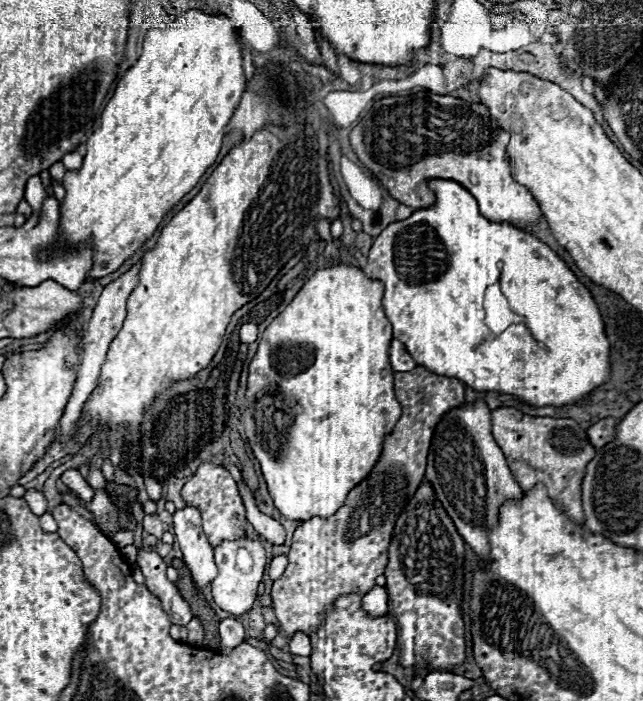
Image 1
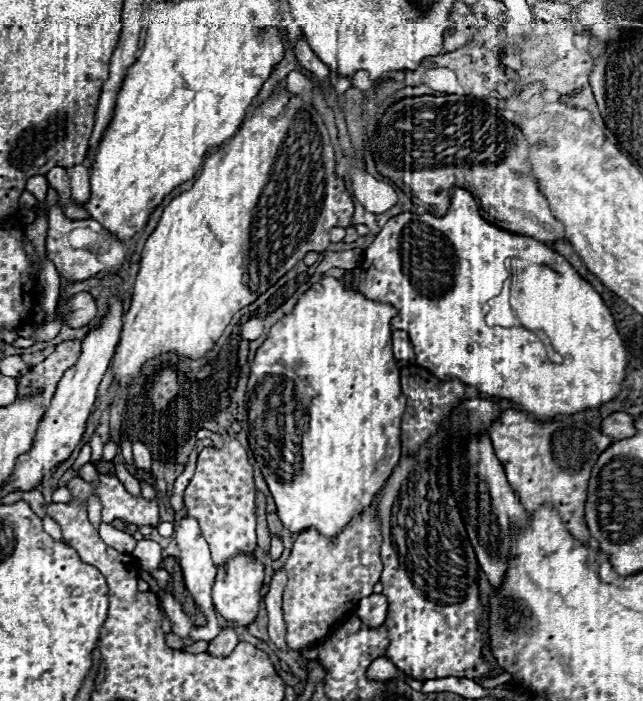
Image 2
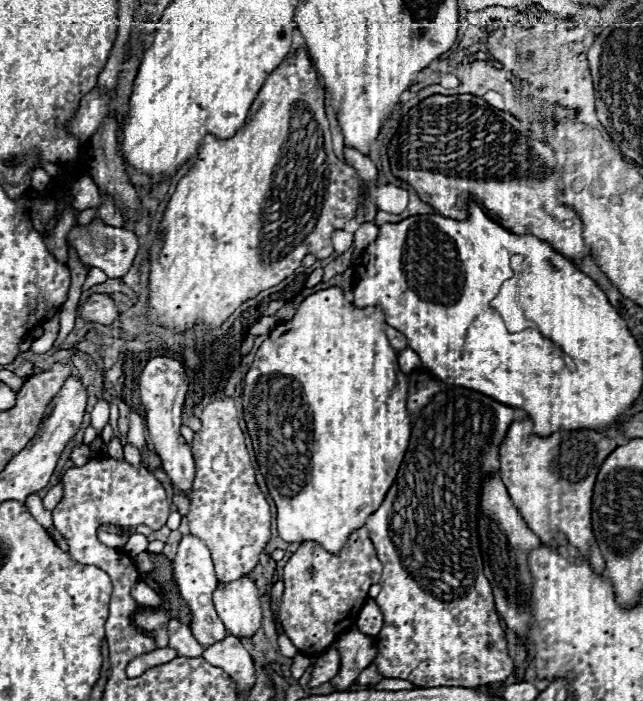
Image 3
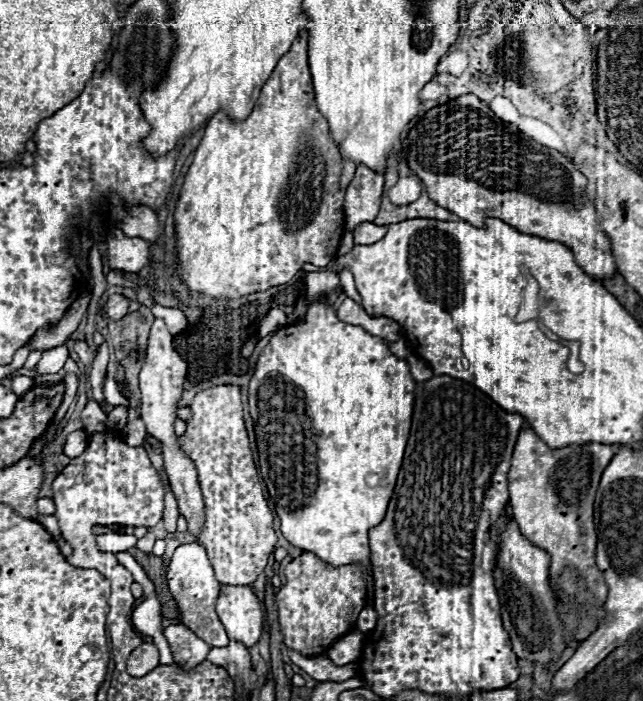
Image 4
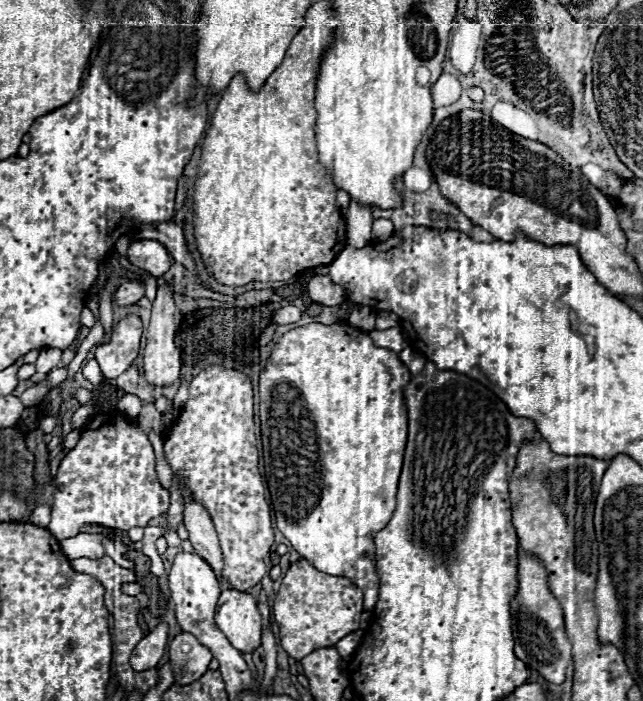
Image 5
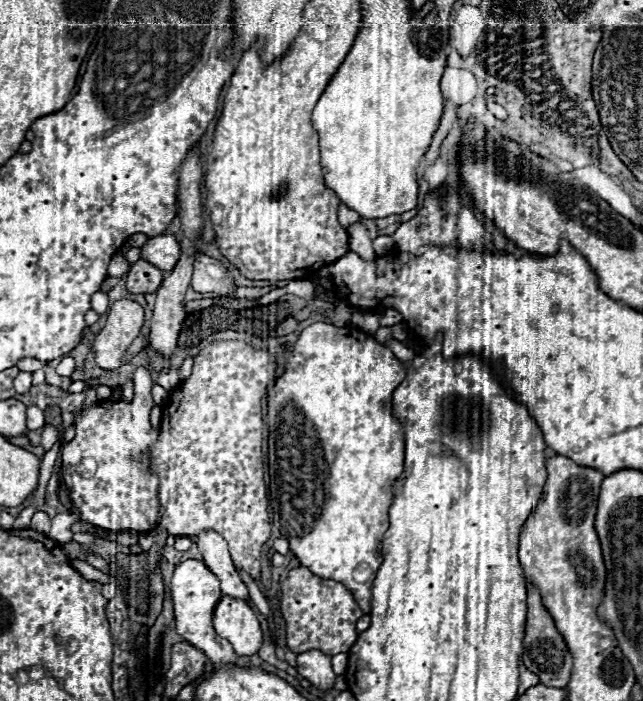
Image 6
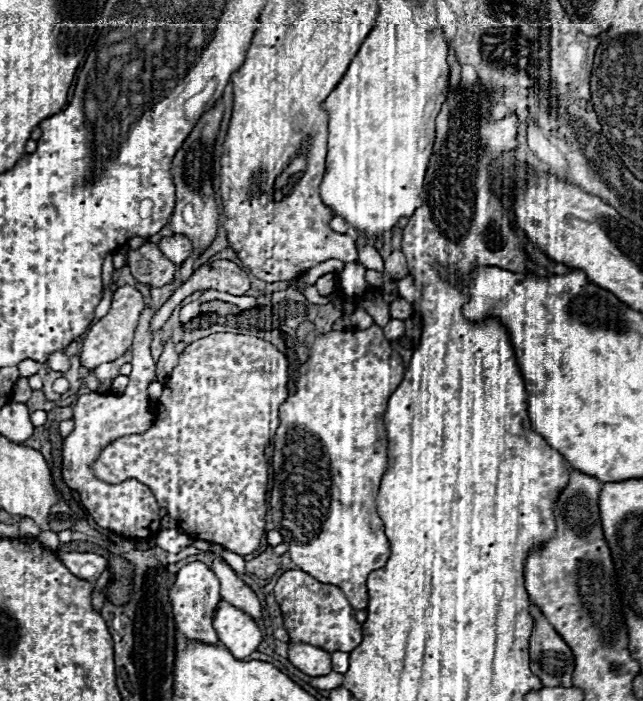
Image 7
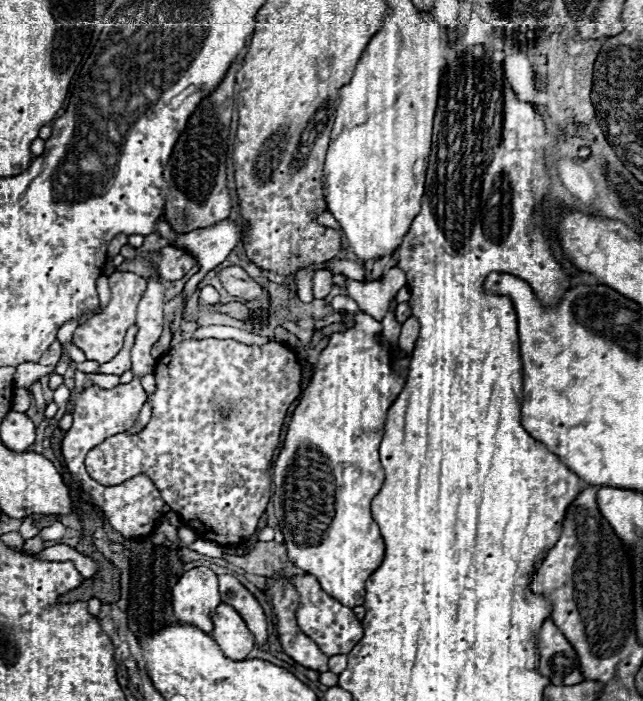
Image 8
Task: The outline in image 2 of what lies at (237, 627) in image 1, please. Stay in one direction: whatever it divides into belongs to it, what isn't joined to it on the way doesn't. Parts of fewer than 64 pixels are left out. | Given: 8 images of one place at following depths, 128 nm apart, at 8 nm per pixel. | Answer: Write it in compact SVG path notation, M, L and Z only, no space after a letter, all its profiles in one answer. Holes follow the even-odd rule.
M224 628L220 632L220 636L216 636L216 640L210 642L208 654L210 656L216 656L216 658L224 658L224 656L228 656L236 648L236 644L238 644L236 632L232 628Z

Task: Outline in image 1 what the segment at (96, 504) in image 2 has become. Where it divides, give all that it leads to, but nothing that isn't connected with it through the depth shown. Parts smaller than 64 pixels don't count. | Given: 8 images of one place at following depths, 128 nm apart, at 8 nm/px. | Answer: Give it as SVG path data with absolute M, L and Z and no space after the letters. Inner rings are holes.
M76 468L66 470L66 472L62 474L62 482L64 482L70 490L78 492L78 496L80 496L84 502L92 502L94 490L92 490L90 484L84 480L84 476L80 474L80 470L76 470Z

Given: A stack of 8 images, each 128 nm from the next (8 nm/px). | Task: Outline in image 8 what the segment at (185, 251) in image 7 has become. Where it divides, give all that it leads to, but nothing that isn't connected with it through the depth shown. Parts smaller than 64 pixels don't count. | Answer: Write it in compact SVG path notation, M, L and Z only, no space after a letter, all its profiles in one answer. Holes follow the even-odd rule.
M220 220L210 228L198 228L196 232L186 232L178 238L176 248L184 248L196 256L196 262L202 266L200 272L188 280L184 286L186 298L196 290L196 284L202 276L214 270L218 264L226 260L226 256L240 244L242 240L242 224L238 220Z

